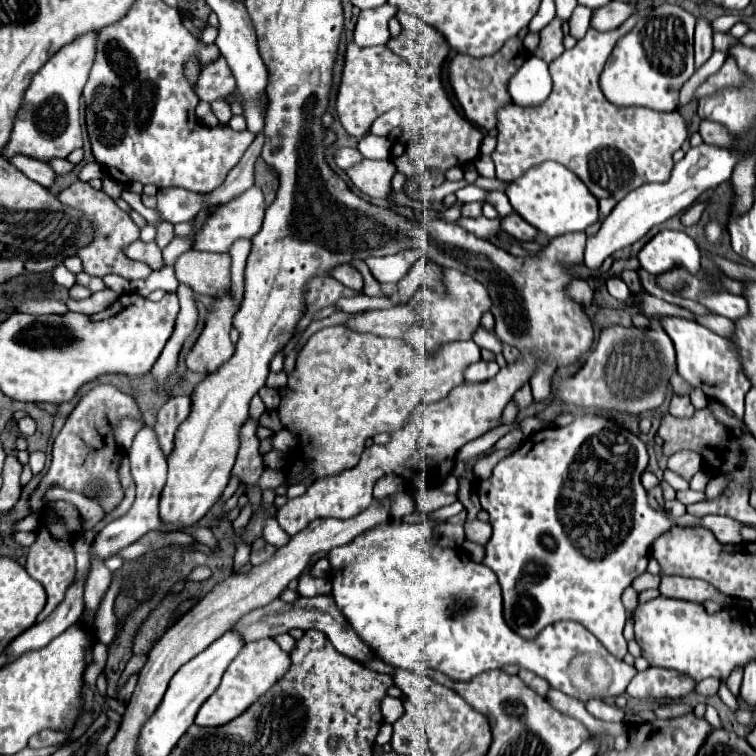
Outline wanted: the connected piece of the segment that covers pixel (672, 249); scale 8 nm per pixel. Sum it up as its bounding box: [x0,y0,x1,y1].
[636,230,700,274]

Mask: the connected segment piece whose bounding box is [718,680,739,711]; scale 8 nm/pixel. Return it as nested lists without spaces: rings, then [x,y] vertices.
[[[721,681],[718,695],[721,698],[721,700],[733,711],[737,711],[739,709],[738,703],[736,701],[735,696],[728,690],[728,687],[726,686],[726,681]]]

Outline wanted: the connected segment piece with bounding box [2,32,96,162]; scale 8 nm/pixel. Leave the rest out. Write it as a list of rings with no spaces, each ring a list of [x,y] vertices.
[[[88,32],[76,38],[72,44],[56,52],[32,78],[28,90],[24,92],[22,106],[16,114],[16,124],[12,134],[2,148],[4,158],[24,154],[34,160],[50,162],[52,158],[66,158],[72,150],[82,148],[82,128],[80,128],[80,96],[86,84],[88,72],[94,62],[96,52],[96,32]]]

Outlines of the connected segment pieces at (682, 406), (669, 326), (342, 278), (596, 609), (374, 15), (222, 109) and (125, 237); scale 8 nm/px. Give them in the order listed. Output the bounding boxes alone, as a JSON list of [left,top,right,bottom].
[[670,394,694,416],[660,316,750,420],[330,264,364,292],[476,412,674,658],[354,4,396,46],[210,100,232,124],[58,182,152,280]]

